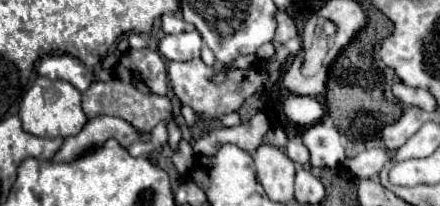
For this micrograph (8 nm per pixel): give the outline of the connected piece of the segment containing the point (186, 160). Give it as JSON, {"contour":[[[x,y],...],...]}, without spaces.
{"contour":[[[181,141],[177,153],[173,153],[173,165],[181,175],[187,175],[189,169],[193,167],[193,149],[187,141]]]}

